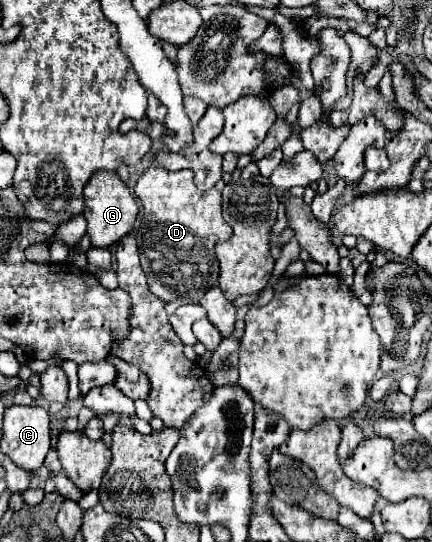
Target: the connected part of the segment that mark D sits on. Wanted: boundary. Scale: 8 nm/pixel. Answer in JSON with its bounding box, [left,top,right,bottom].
[135,168,233,302]

